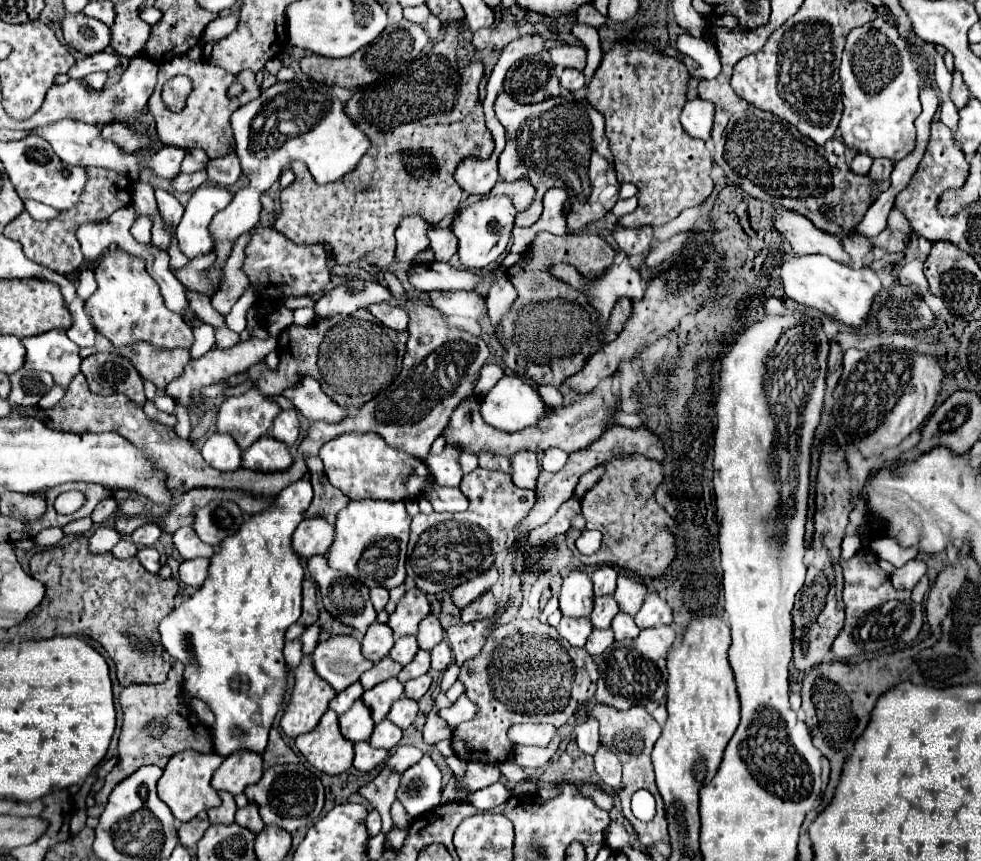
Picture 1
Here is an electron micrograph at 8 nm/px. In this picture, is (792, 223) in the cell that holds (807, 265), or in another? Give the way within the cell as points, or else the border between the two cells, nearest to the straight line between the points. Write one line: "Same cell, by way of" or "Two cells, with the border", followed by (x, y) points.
Two cells, with the border (794, 254), (824, 254), (829, 256), (829, 258), (836, 260), (837, 262), (842, 262), (843, 264), (849, 265)

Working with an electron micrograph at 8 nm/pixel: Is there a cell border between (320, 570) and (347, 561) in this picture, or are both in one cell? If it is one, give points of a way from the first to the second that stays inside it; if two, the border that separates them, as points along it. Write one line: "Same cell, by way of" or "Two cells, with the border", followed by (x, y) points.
Two cells, with the border (328, 555), (328, 563), (331, 568), (349, 574), (349, 576), (356, 578), (359, 582), (365, 583), (365, 586), (370, 589)

